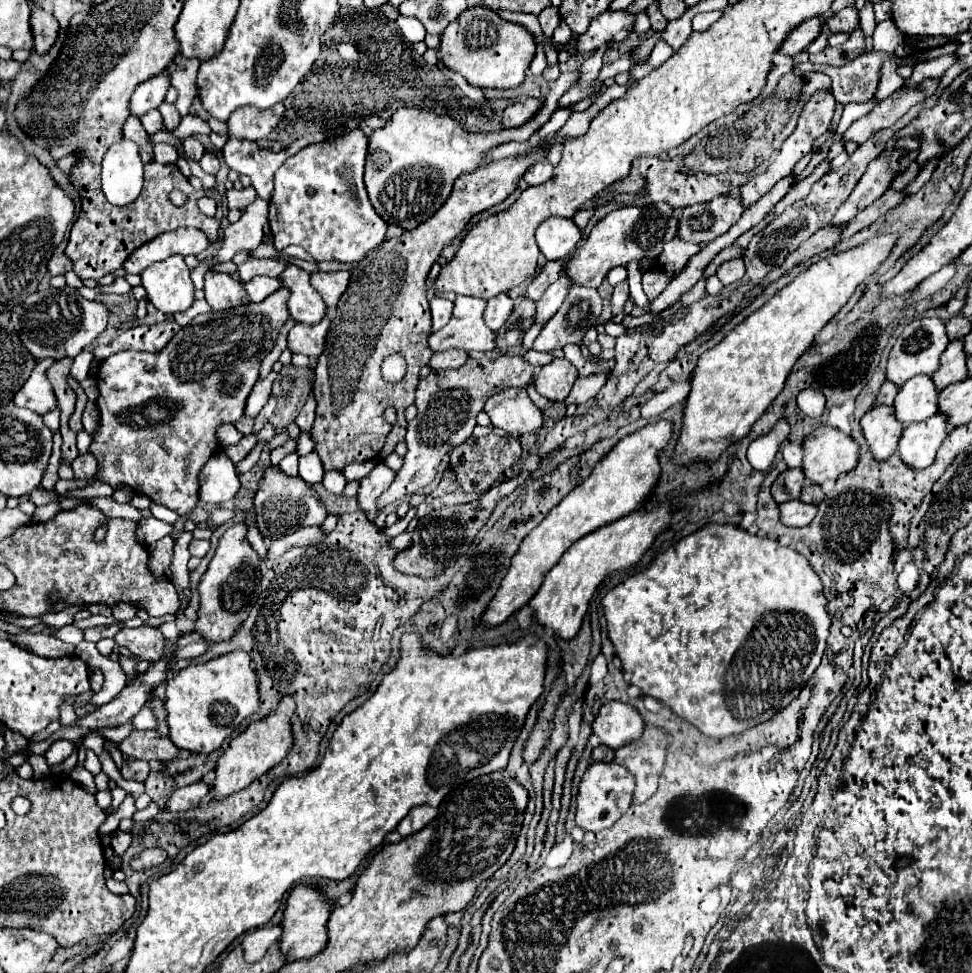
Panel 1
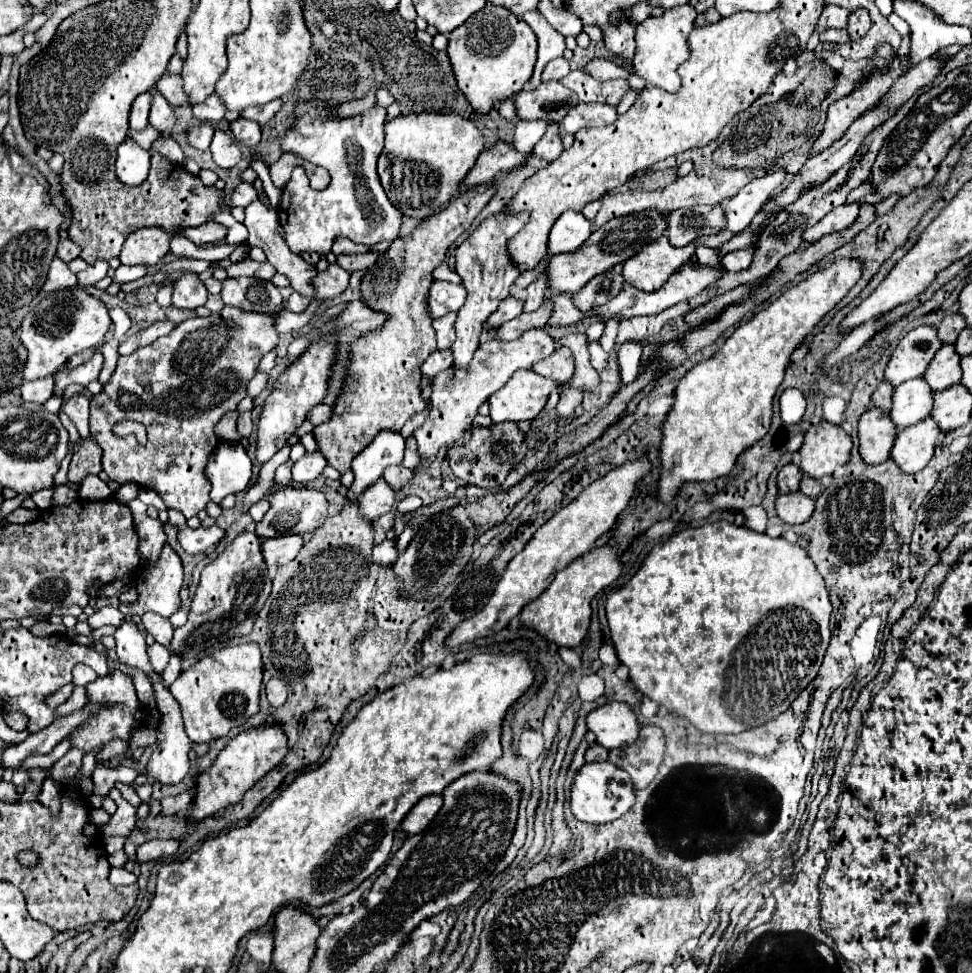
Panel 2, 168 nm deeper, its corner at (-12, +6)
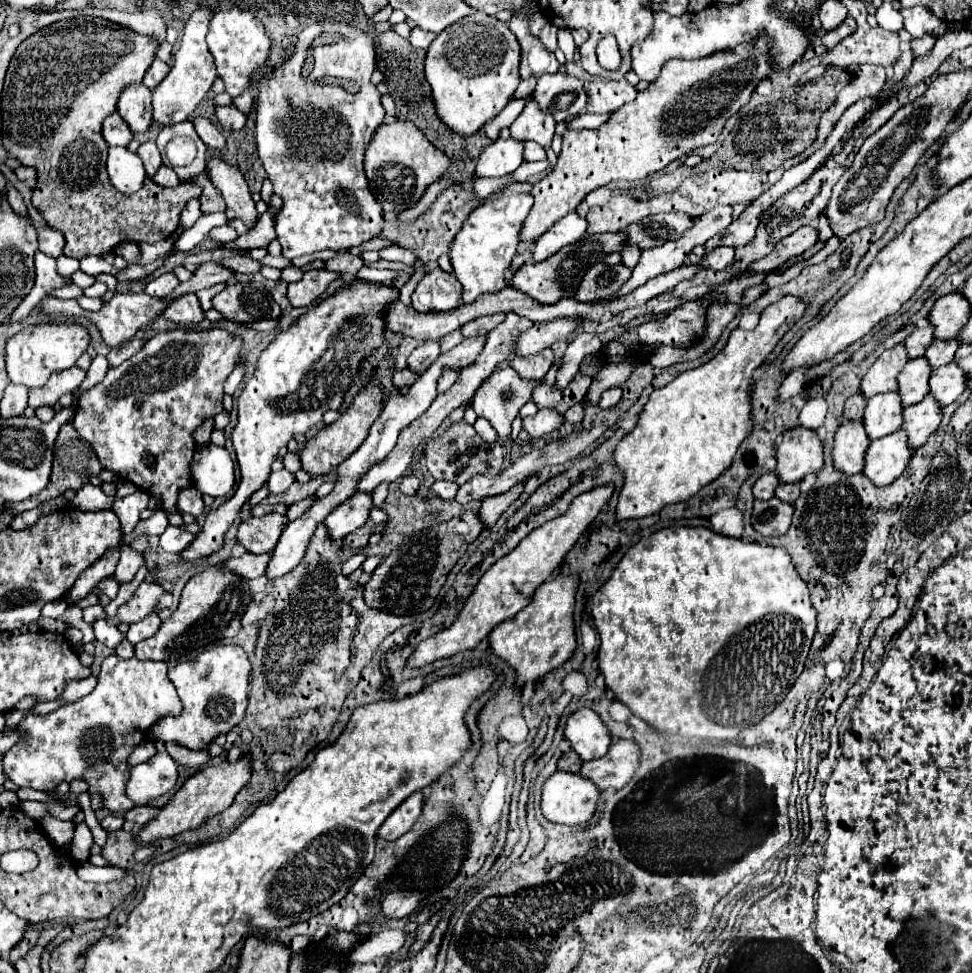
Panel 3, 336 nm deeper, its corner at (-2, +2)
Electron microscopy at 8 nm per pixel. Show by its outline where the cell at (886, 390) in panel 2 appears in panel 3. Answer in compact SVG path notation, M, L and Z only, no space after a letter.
M854 394L844 402L844 416L852 422L862 422L864 406L866 406L866 398L862 398L862 394Z

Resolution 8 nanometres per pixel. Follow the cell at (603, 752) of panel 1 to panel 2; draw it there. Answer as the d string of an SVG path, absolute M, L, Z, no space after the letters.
M594 744L588 748L586 752L586 762L594 762L594 760L606 760L608 758L608 750L600 744Z

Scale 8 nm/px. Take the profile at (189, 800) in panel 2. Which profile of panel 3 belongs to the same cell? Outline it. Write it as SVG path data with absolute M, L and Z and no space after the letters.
M134 806L132 810L124 812L124 820L130 820L136 824L136 828L144 826L152 816L156 816L156 808L150 808L150 806Z

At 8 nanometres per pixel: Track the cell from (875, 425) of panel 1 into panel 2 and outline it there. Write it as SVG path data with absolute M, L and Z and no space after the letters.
M870 408L866 414L862 414L858 422L858 438L864 462L882 464L886 458L890 458L890 448L894 446L896 434L898 428L888 412Z

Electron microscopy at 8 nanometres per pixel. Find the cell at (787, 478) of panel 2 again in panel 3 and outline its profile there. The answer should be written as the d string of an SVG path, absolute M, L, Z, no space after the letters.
M766 472L766 474L762 474L762 476L756 480L756 484L752 486L752 494L754 494L754 498L758 498L758 500L772 498L778 484L780 484L780 480L776 478L776 474L774 474L774 472Z

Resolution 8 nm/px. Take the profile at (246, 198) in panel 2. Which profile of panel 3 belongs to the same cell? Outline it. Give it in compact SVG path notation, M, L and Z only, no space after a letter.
M204 172L198 176L198 184L202 186L202 194L200 194L200 210L202 210L202 214L224 212L224 200L216 194L216 190L212 190L212 184L208 182L208 178L204 178Z

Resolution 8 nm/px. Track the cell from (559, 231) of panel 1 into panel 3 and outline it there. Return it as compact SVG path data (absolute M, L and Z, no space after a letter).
M576 212L566 214L562 220L558 220L548 232L544 232L534 248L534 260L542 262L556 254L560 248L578 242L588 228L588 222L580 218Z

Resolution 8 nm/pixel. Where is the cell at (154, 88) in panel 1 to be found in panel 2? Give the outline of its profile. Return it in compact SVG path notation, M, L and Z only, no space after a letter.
M154 88L148 90L146 94L140 94L136 100L134 100L134 106L130 110L130 128L134 130L142 130L148 126L148 114L150 114L150 104L152 104L152 98L154 98Z

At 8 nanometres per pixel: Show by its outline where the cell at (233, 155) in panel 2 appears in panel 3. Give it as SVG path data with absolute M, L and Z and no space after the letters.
M196 116L192 122L194 122L194 128L196 128L200 140L202 140L208 148L212 148L212 150L222 150L222 148L226 146L226 140L224 140L222 132L220 132L218 126L214 126L208 118Z

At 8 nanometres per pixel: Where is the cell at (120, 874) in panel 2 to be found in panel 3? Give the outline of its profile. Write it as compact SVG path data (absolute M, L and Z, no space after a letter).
M82 862L76 866L76 874L84 882L112 882L112 880L122 880L124 870L122 868L98 868L88 862Z

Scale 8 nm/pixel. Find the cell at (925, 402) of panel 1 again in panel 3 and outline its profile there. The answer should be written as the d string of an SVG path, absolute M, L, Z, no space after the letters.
M896 392L872 396L864 408L862 424L864 424L870 440L876 440L876 438L896 432L902 424L900 396Z

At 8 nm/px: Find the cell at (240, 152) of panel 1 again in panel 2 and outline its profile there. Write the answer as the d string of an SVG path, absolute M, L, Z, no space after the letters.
M238 118L236 122L230 124L230 130L232 130L232 134L234 134L236 140L244 142L244 144L252 150L252 156L254 156L254 158L262 158L262 154L254 150L254 148L258 146L260 138L262 138L262 130L260 130L260 126L258 126L256 122L252 122L252 120L244 120L244 118Z

